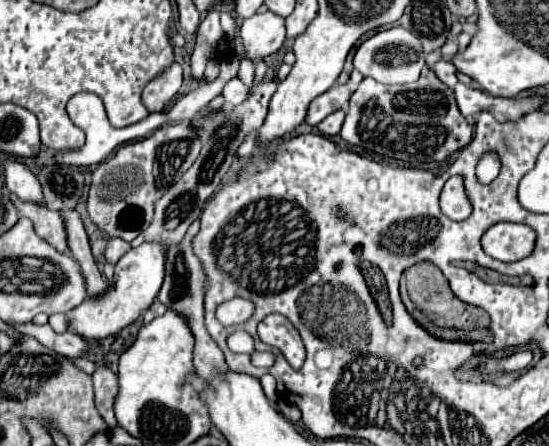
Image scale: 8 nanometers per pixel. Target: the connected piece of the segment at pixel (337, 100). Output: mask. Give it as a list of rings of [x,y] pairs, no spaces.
[[[334,84],[330,90],[320,94],[320,98],[316,98],[316,102],[312,102],[312,106],[308,108],[306,122],[310,126],[316,126],[328,114],[332,114],[336,110],[346,110],[350,96],[352,96],[352,90],[346,84]]]

